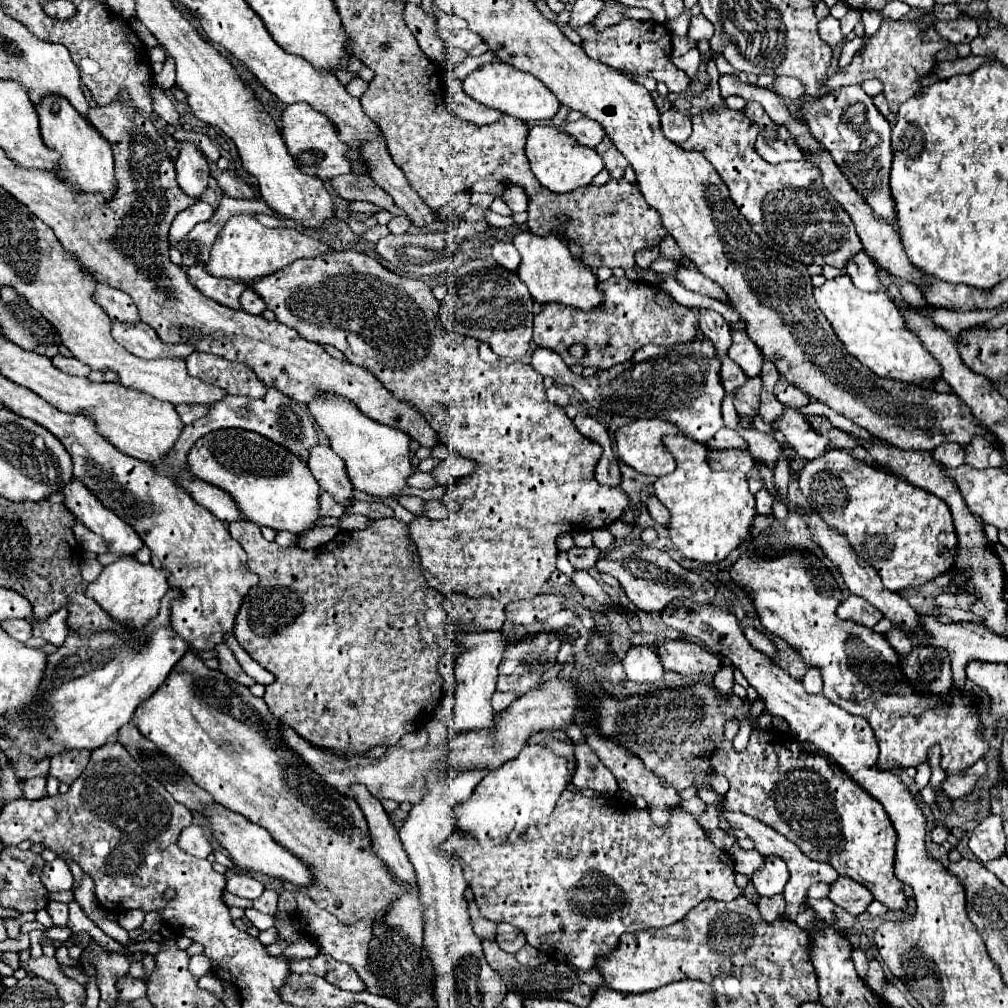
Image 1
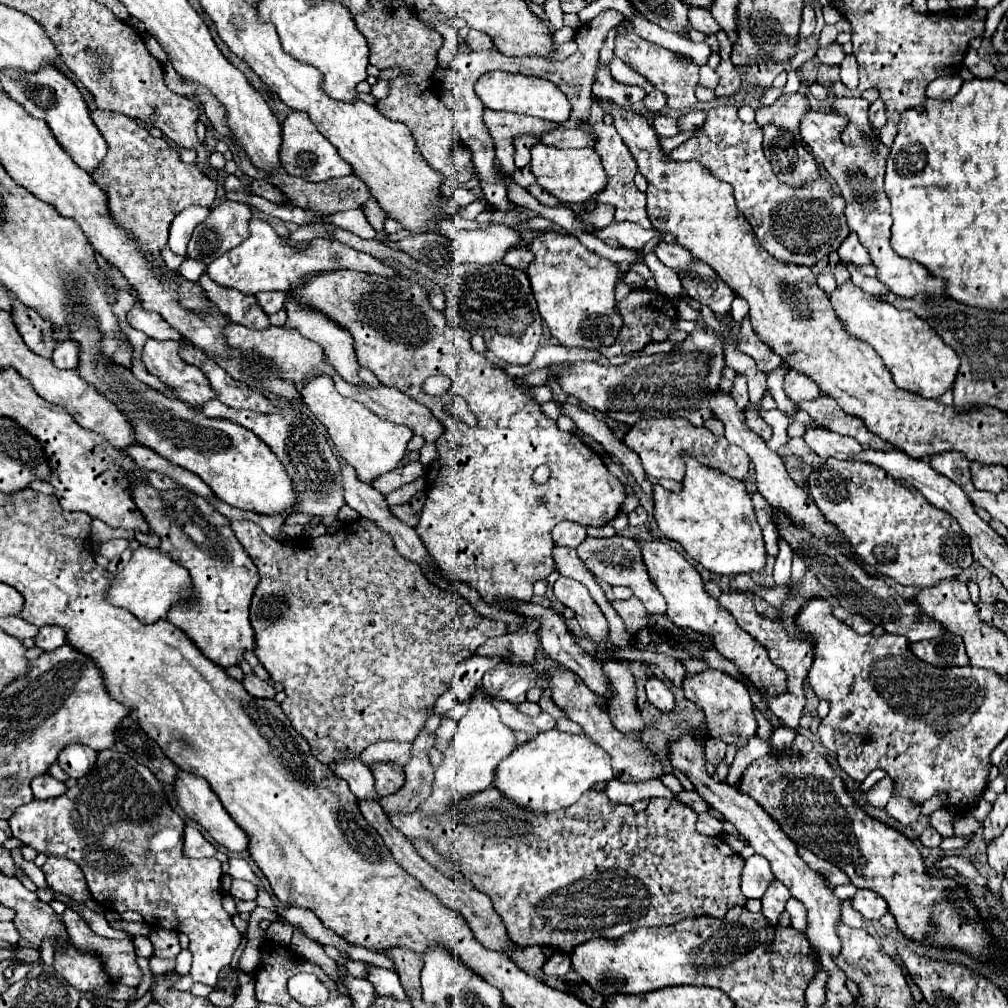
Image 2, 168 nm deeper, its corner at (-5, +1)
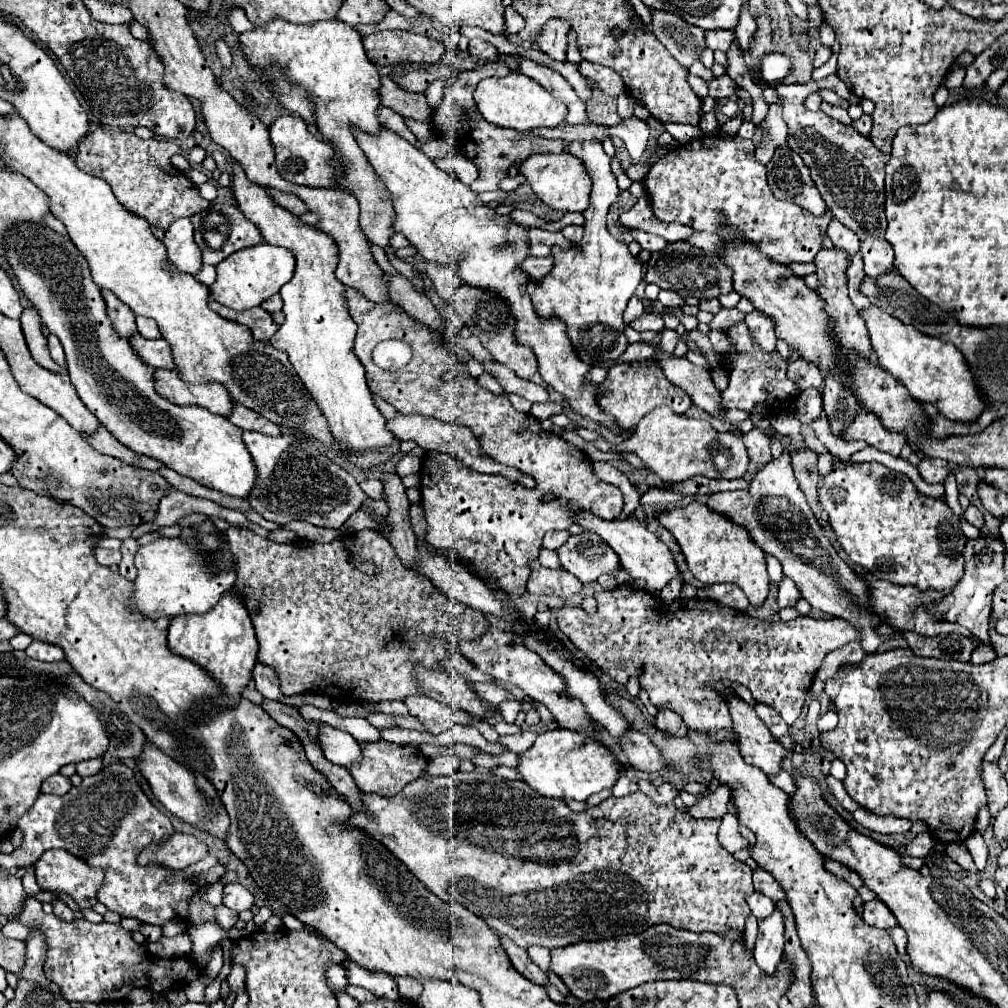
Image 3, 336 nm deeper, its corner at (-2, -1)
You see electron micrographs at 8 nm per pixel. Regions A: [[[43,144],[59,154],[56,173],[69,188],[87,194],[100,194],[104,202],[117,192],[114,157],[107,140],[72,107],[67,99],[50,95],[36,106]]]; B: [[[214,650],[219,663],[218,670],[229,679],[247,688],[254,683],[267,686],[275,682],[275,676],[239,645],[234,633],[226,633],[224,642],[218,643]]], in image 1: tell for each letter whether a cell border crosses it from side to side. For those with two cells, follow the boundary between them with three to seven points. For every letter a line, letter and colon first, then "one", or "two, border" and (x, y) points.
A: one
B: two, border (223, 642), (232, 652), (236, 662), (256, 682)

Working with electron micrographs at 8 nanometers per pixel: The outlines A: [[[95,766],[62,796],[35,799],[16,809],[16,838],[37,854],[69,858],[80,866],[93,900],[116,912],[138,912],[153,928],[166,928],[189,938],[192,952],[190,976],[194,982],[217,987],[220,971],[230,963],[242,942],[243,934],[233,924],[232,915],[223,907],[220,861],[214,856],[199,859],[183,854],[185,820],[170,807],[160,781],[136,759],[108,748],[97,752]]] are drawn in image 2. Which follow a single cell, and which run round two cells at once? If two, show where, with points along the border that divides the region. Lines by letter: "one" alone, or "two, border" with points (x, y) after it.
A: one

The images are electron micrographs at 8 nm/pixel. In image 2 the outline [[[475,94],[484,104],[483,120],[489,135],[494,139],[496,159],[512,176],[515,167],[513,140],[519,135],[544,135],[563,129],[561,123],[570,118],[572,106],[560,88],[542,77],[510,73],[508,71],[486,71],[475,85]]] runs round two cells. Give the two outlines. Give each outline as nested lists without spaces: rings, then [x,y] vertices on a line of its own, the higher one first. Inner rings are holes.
[[[486,71],[475,85],[475,94],[480,97],[485,109],[501,113],[525,114],[553,123],[566,122],[570,118],[572,106],[560,88],[542,77],[510,73],[508,71]]]
[[[490,109],[483,111],[483,120],[489,135],[494,139],[496,159],[512,176],[515,167],[515,149],[513,140],[519,135],[544,135],[556,129],[563,129],[558,123],[525,114],[501,113]]]

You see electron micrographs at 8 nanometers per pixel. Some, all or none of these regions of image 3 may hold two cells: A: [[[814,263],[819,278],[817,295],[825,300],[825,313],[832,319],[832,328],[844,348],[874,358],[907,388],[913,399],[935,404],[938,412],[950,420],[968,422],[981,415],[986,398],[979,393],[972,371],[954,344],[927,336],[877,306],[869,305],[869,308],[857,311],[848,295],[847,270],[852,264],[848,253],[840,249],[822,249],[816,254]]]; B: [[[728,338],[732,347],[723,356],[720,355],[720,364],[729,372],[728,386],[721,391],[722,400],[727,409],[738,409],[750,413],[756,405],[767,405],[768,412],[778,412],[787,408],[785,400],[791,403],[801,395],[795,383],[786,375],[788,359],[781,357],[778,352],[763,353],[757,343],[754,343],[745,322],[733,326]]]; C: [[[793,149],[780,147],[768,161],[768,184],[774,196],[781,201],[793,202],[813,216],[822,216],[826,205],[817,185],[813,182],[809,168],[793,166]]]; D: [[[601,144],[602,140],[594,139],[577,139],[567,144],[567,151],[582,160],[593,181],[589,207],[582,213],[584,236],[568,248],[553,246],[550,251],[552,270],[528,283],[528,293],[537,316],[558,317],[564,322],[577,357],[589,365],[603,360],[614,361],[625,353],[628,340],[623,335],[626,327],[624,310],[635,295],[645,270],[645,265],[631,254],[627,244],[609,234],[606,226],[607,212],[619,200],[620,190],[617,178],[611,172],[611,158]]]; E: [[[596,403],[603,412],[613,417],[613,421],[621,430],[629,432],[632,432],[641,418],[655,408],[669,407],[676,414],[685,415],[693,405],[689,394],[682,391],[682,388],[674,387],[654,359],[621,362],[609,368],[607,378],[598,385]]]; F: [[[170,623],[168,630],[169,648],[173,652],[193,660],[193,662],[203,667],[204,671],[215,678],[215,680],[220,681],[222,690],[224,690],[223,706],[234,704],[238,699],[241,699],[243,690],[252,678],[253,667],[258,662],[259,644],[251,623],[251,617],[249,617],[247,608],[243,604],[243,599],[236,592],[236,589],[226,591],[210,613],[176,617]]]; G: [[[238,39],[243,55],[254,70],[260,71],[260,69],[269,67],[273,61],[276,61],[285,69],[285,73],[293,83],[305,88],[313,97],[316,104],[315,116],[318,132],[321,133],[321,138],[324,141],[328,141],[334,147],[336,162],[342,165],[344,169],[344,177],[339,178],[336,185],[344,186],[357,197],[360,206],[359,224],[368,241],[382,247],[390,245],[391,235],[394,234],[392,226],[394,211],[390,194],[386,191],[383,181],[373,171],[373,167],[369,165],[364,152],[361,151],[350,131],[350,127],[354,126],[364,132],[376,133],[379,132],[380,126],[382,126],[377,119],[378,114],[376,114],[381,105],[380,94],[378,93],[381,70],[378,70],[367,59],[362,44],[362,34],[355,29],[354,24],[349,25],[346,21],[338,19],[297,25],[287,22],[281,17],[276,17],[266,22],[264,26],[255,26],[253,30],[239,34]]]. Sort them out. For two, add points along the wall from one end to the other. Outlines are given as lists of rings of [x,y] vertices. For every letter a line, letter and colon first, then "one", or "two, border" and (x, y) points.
A: two, border (859, 311), (858, 315), (864, 322), (867, 330), (873, 357)
B: one
C: one
D: one
E: one
F: one
G: one

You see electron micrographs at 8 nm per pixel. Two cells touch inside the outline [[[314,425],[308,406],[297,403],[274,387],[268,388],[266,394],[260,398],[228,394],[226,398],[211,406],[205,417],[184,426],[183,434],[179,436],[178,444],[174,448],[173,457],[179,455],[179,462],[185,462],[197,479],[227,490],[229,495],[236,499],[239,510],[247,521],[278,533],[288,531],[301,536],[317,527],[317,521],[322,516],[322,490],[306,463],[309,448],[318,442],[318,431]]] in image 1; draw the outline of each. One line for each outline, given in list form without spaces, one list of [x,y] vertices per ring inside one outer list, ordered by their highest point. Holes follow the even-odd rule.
[[[274,387],[268,388],[266,394],[260,398],[250,397],[250,395],[228,394],[226,398],[211,406],[205,417],[184,426],[183,434],[179,436],[178,444],[174,448],[173,457],[179,455],[179,459],[181,459],[179,462],[184,462],[193,444],[207,433],[218,429],[239,428],[259,433],[289,451],[295,452],[307,462],[309,448],[318,442],[318,431],[314,425],[315,422],[313,422],[308,406],[297,403]]]
[[[239,428],[212,431],[193,444],[184,462],[197,479],[227,490],[245,519],[256,525],[301,536],[321,519],[322,490],[305,460],[259,433]]]

